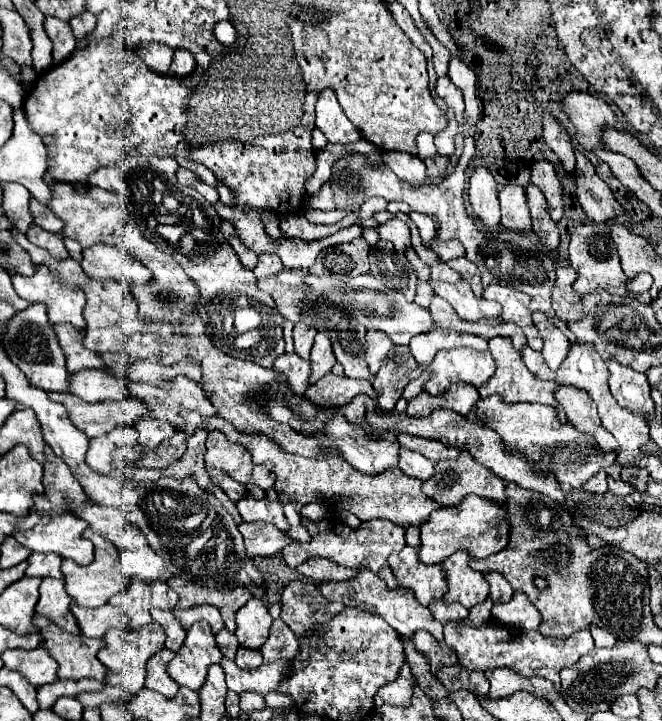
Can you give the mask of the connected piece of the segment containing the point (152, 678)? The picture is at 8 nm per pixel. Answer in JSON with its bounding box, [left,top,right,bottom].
[146,649,178,699]

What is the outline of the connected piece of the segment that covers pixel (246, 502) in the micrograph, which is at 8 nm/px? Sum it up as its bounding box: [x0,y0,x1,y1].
[238,499,288,531]

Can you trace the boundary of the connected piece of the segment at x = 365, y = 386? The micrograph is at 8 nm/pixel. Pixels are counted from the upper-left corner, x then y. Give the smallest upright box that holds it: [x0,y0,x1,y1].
[304,373,378,407]

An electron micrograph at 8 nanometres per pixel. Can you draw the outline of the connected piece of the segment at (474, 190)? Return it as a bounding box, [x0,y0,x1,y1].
[470,167,500,229]

